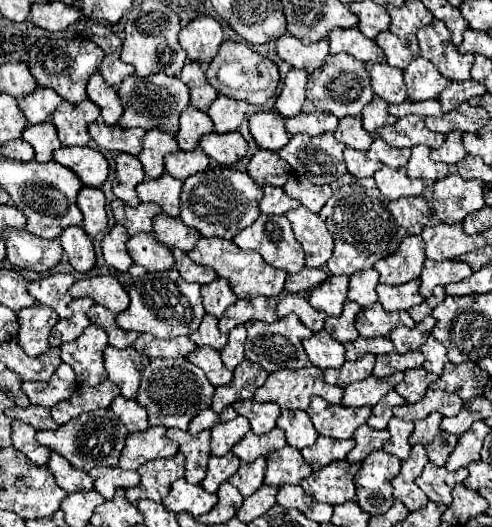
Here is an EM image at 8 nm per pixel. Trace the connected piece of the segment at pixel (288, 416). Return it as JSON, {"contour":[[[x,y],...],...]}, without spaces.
{"contour":[[[281,410],[281,416],[277,418],[277,426],[285,432],[287,444],[295,446],[297,450],[311,446],[319,436],[309,416],[303,410]]]}

